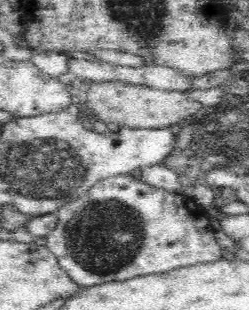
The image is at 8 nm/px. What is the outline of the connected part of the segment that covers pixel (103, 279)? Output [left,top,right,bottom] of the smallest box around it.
[45,173,224,288]

